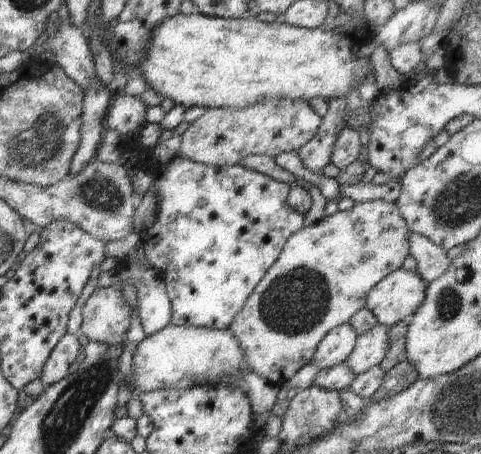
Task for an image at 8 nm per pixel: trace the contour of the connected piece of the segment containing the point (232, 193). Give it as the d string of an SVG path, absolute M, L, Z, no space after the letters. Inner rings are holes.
M142 147L136 148L135 153L140 157L141 168L152 172L153 183L157 194L157 209L160 210L160 218L154 221L152 228L148 228L148 238L143 242L146 258L151 268L156 270L156 274L164 281L168 296L172 305L172 318L170 325L182 325L187 327L206 327L207 329L226 329L240 312L242 305L246 302L250 293L268 272L268 269L278 260L281 250L284 248L288 237L294 232L304 227L303 214L297 212L287 203L291 186L288 183L280 182L263 175L259 172L244 168L242 165L230 165L229 167L206 166L184 157L176 157L165 165L158 165L153 154L142 156Z

